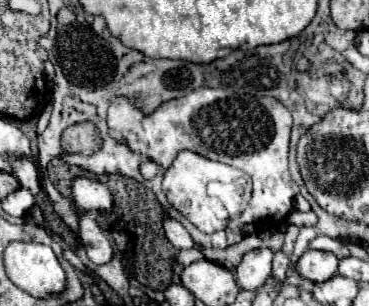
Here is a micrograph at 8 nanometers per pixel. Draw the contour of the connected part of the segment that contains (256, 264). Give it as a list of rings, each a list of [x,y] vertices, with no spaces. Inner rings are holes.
[[[269,248],[247,252],[241,264],[235,268],[237,284],[243,290],[259,290],[265,284],[265,280],[271,276],[271,260],[273,252]]]

